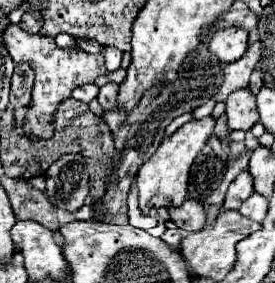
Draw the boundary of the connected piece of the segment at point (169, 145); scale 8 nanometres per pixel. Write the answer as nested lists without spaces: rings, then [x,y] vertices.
[[[213,116],[183,124],[169,138],[163,138],[157,152],[139,168],[137,186],[139,186],[139,208],[143,214],[147,214],[151,206],[155,208],[181,206],[181,202],[187,196],[187,180],[189,180],[191,164],[197,158],[197,154],[203,150],[203,146],[207,144],[207,138],[213,134],[213,126],[215,126]]]

